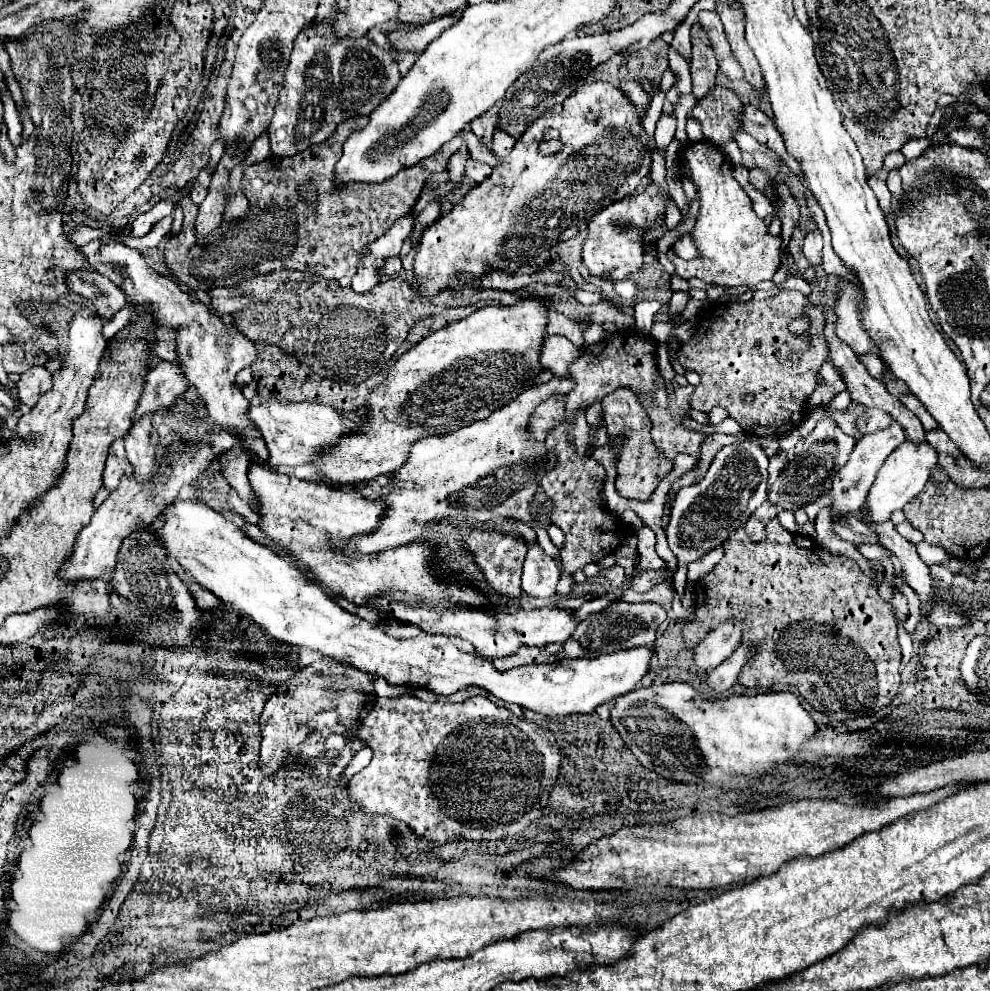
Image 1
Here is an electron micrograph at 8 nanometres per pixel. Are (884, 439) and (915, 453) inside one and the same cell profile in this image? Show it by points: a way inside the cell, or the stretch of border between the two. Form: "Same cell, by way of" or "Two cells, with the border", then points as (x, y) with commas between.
Two cells, with the border (859, 513), (860, 509), (864, 507), (864, 501), (875, 481), (879, 468), (885, 463), (887, 456), (906, 441)

